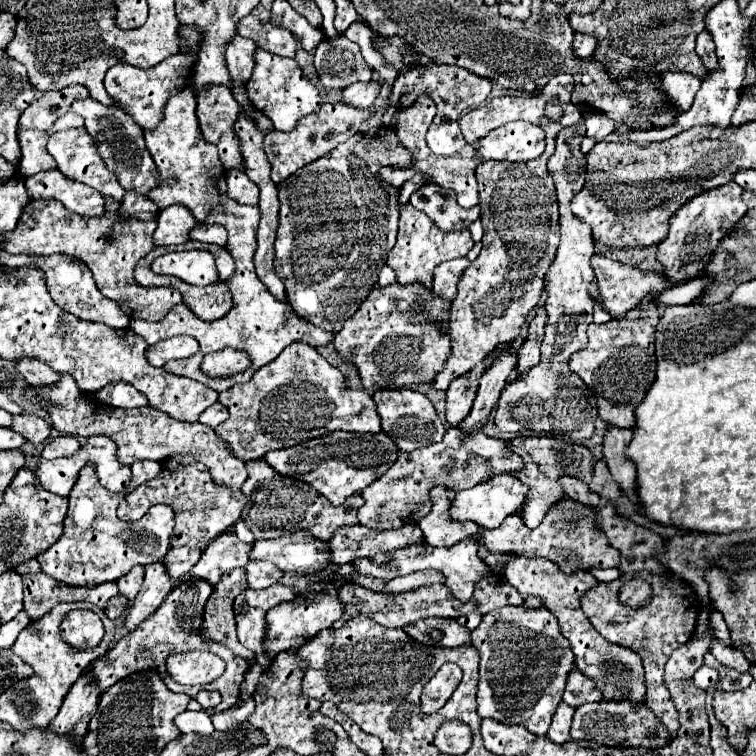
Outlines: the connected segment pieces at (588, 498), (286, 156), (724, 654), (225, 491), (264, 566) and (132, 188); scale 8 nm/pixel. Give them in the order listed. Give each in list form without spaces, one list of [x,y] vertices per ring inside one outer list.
[[[561,476],[561,478],[557,478],[557,482],[561,484],[563,492],[565,492],[569,498],[573,498],[573,500],[577,498],[579,502],[583,502],[583,504],[587,504],[587,506],[593,506],[593,508],[599,506],[599,500],[601,500],[601,498],[589,490],[587,482],[581,480],[581,476]]]
[[[323,104],[319,112],[305,116],[297,122],[297,126],[291,132],[281,132],[281,130],[271,130],[265,136],[265,154],[271,162],[271,178],[275,184],[283,182],[289,174],[299,170],[301,166],[329,154],[337,144],[349,140],[353,134],[359,132],[359,124],[369,118],[371,110],[361,110],[361,108],[351,108],[345,104]]]
[[[713,638],[713,644],[711,644],[709,652],[711,652],[721,664],[725,664],[727,668],[733,668],[733,670],[737,670],[737,672],[749,672],[749,668],[751,668],[749,660],[745,660],[745,656],[743,656],[741,650],[733,648],[733,646],[725,646],[725,644],[723,644],[721,640],[717,640],[717,638]]]
[[[171,456],[161,462],[161,468],[163,470],[157,476],[157,484],[141,484],[121,500],[117,508],[117,516],[121,520],[137,520],[137,514],[147,512],[151,504],[167,504],[175,512],[171,546],[201,550],[207,548],[219,534],[223,534],[229,524],[235,524],[239,520],[245,506],[245,496],[241,494],[241,490],[213,484],[209,470],[201,462],[193,460],[193,456]]]
[[[249,560],[249,564],[245,566],[245,570],[247,570],[247,584],[253,590],[267,588],[267,586],[279,582],[279,578],[283,576],[283,572],[275,564],[271,564],[271,562]]]
[[[93,98],[77,100],[71,112],[83,116],[85,130],[97,140],[97,152],[101,154],[109,172],[115,174],[115,178],[125,190],[145,196],[153,186],[157,186],[157,168],[149,156],[149,150],[145,148],[143,130],[133,122],[133,118],[129,118],[121,108],[105,106]]]

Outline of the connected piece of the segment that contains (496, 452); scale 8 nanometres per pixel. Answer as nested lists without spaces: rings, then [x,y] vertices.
[[[449,428],[441,442],[421,450],[399,454],[397,464],[393,464],[381,478],[369,484],[365,492],[361,492],[365,504],[359,508],[357,518],[359,524],[375,530],[391,530],[405,524],[417,524],[431,508],[429,490],[433,486],[443,484],[449,490],[463,490],[501,472],[521,468],[523,464],[521,460],[517,460],[515,452],[509,452],[507,440],[489,438],[483,432],[473,432],[473,436],[465,436],[465,440],[461,440],[461,432],[457,432],[457,428]]]

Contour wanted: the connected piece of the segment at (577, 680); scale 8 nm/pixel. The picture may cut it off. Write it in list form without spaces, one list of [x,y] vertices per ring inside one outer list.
[[[577,668],[571,670],[569,678],[567,678],[567,688],[563,694],[563,702],[577,708],[581,704],[587,702],[599,702],[601,700],[601,692],[595,688],[595,684],[585,678]]]

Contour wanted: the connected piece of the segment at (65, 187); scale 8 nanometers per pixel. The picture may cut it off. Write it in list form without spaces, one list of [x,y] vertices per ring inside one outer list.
[[[47,170],[39,172],[37,176],[29,176],[25,180],[25,188],[31,200],[53,198],[65,204],[65,208],[71,212],[83,216],[103,216],[107,212],[105,200],[97,190],[61,176],[59,170]]]

